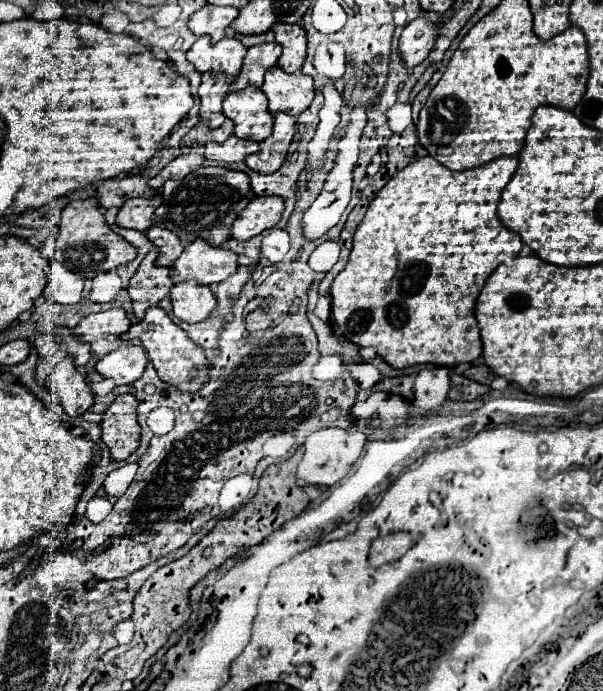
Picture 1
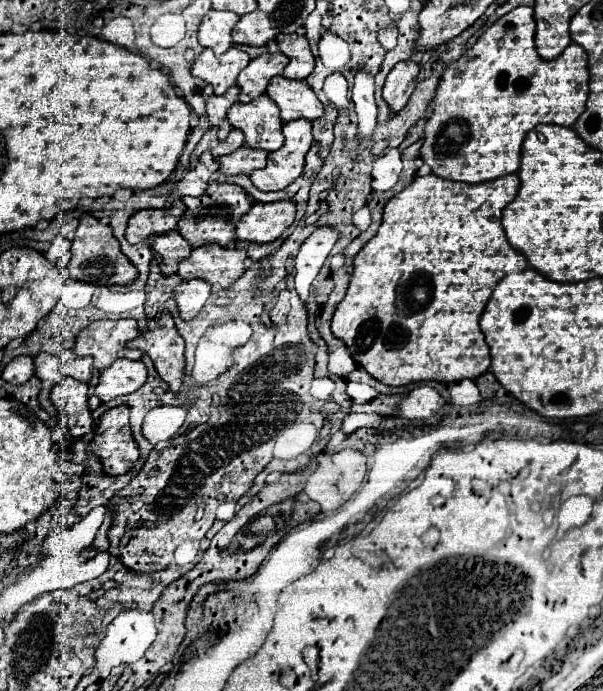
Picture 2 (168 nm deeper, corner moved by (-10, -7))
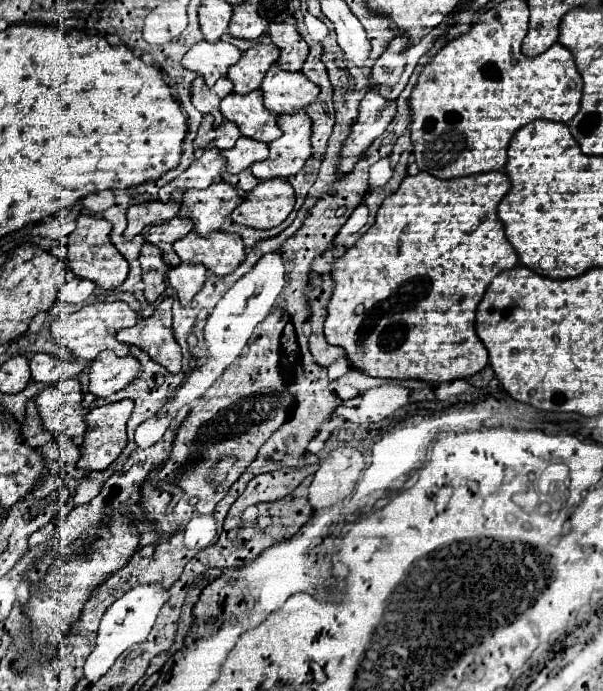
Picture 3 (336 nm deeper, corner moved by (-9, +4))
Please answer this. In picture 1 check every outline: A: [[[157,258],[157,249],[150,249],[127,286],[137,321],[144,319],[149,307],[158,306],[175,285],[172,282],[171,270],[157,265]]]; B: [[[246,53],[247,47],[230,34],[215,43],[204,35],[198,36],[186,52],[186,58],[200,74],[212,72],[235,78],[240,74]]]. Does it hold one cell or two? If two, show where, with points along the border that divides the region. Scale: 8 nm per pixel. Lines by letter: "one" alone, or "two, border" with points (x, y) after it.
A: one
B: one

